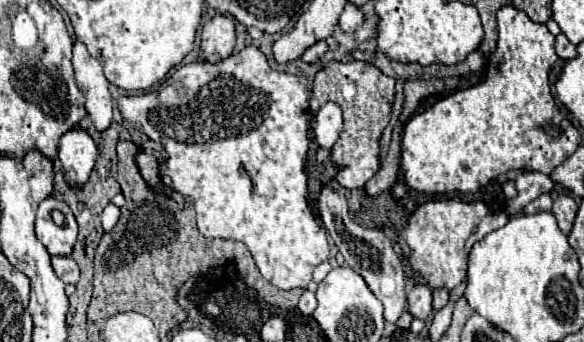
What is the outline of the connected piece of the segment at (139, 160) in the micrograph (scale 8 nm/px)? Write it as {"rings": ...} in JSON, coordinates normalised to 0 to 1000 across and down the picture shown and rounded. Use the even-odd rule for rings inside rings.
{"rings":[[[236,444],[236,450],[233,450],[233,480],[236,480],[236,497],[240,497],[240,509],[243,509],[243,520],[250,526],[253,544],[271,544],[271,538],[274,538],[271,468],[267,468],[260,450]]]}

